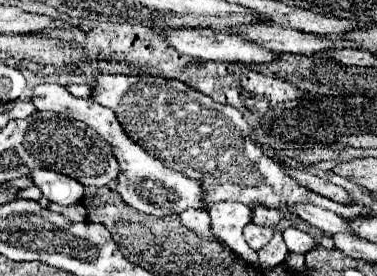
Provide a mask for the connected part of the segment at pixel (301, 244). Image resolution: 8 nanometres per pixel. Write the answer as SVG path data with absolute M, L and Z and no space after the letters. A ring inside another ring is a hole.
M287 226L283 230L283 238L285 238L287 248L291 252L299 252L299 254L307 254L313 246L317 246L315 240L307 232L303 232L303 230L295 228L295 226Z

